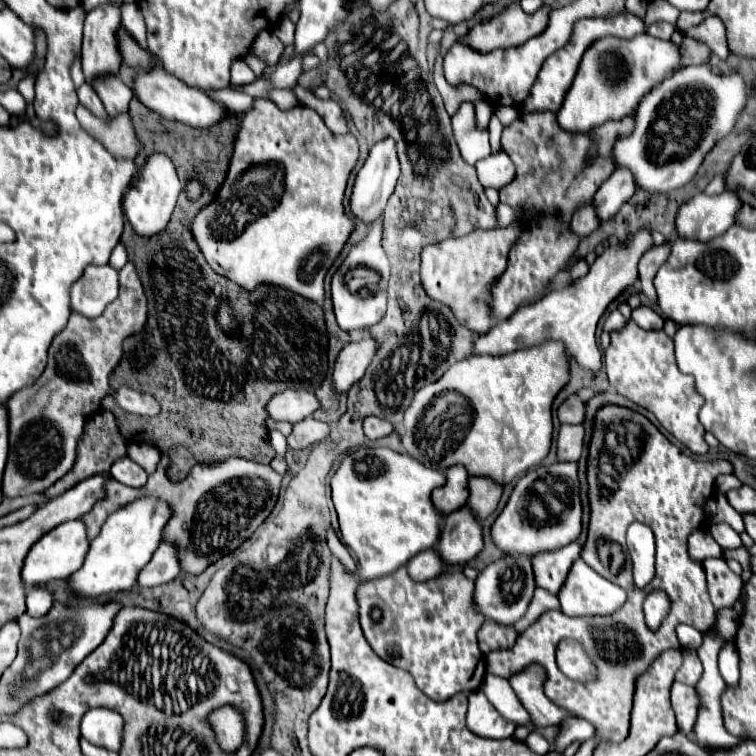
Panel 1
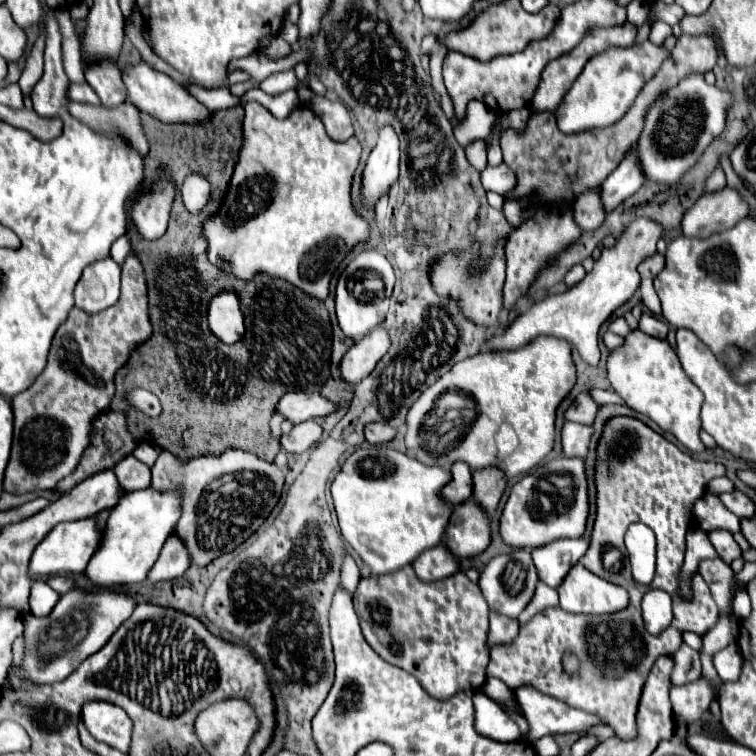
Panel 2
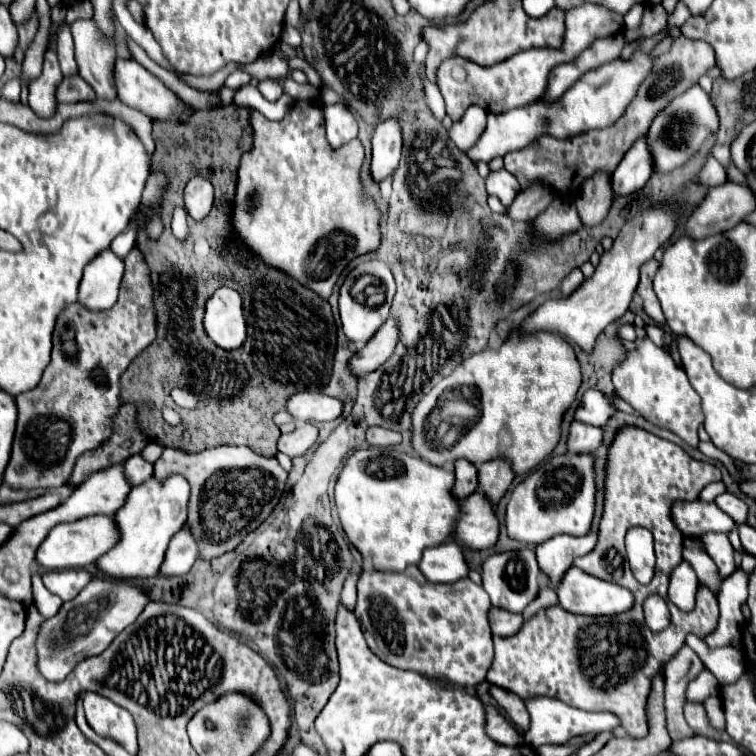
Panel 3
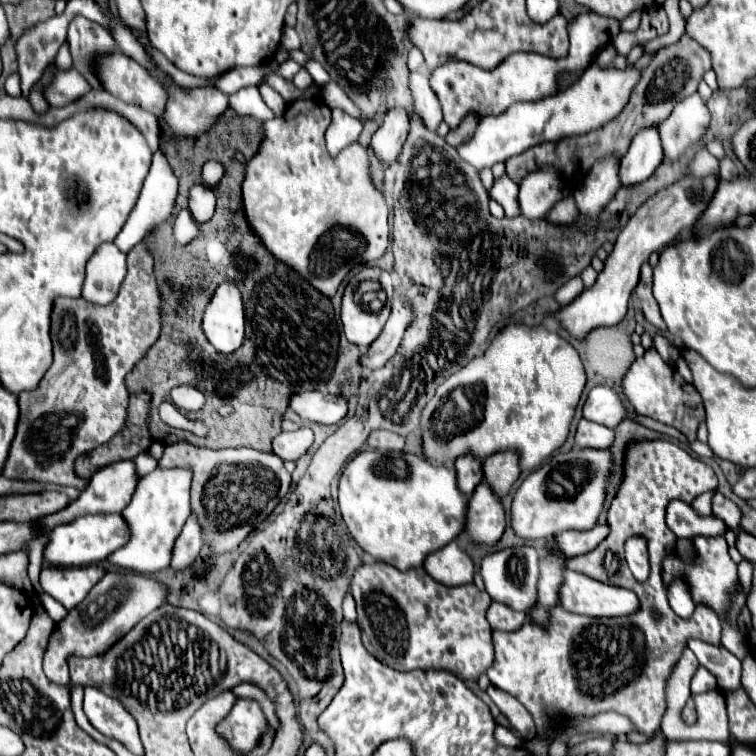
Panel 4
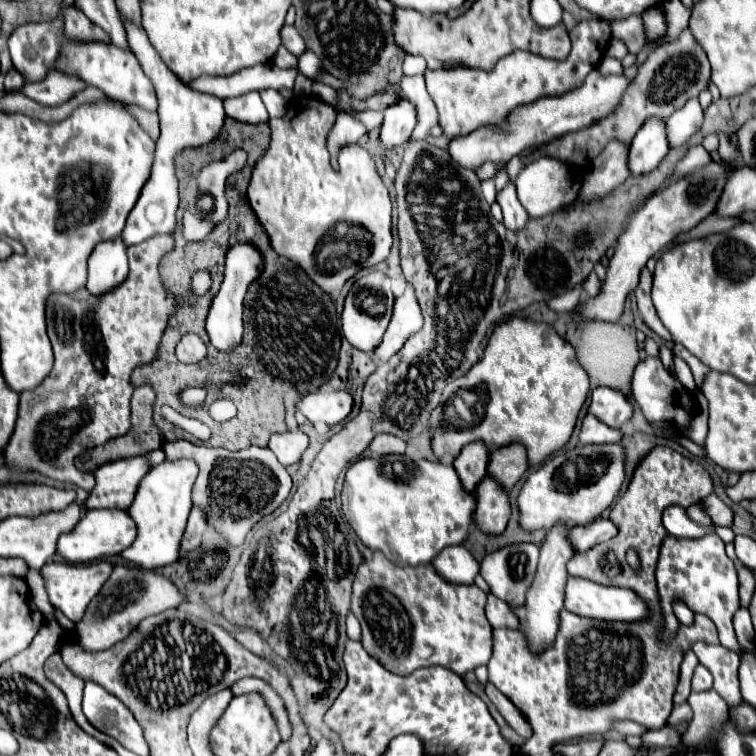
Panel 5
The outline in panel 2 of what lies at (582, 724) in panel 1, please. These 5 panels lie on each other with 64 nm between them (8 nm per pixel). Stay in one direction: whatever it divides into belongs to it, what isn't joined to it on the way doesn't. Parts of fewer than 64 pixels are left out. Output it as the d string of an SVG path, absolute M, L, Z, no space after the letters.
M600 725L600 726L593 726L592 728L589 728L588 730L586 730L585 735L595 736L600 741L603 741L610 737L614 737L615 733L612 728L605 726L605 725Z

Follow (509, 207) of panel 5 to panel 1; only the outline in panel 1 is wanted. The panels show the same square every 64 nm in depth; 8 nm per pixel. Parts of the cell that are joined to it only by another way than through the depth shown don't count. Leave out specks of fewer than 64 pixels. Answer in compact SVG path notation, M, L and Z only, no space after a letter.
M504 152L480 160L476 164L476 170L478 170L478 180L484 188L500 190L514 178L514 164Z

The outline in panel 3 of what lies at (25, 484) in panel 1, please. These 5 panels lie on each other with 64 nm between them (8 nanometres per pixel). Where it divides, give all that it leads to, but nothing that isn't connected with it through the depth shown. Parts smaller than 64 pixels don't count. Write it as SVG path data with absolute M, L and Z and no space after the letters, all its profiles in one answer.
M138 248L124 258L126 272L120 286L118 302L100 312L92 312L82 304L68 304L54 326L52 334L52 362L44 370L40 384L24 394L16 396L18 404L18 426L12 446L12 458L6 466L4 480L14 488L58 488L68 484L74 462L80 454L98 448L110 438L114 416L122 406L120 398L120 376L130 366L130 362L156 338L156 314L152 306L152 284L148 264Z

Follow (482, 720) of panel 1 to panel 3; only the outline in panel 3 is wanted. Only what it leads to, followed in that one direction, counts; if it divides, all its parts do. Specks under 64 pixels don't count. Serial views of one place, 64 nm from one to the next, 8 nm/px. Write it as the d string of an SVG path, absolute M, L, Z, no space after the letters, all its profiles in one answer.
M484 704L484 708L486 708L486 732L494 742L504 746L518 746L524 742L520 732L494 706Z

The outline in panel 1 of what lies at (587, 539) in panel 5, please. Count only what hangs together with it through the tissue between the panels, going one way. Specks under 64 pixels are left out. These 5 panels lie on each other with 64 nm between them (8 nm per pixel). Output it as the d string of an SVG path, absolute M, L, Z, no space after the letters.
M572 542L556 552L542 552L540 556L534 556L532 566L534 566L536 584L552 594L558 594L570 566L580 556L580 552L582 552L582 542Z

